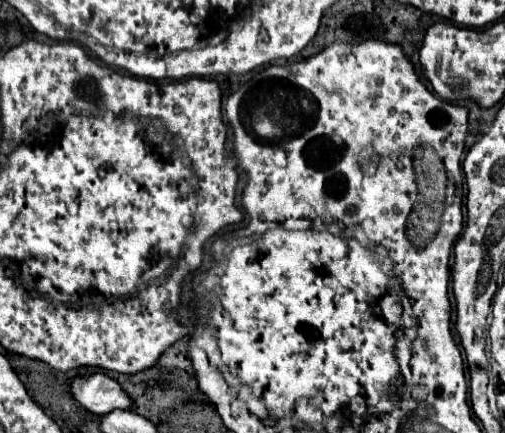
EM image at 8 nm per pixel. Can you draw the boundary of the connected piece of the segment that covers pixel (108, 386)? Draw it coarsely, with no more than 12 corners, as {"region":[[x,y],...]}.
{"region":[[103,372],[73,380],[73,396],[95,414],[131,410],[133,400]]}

